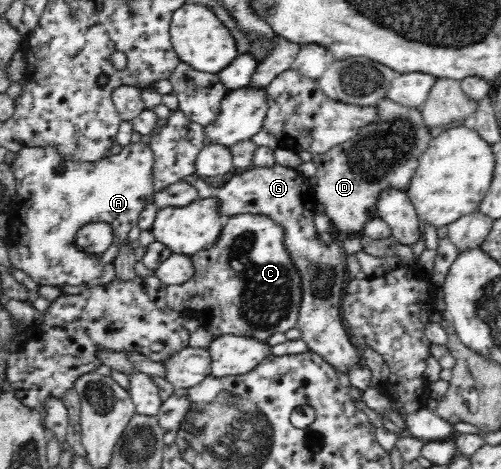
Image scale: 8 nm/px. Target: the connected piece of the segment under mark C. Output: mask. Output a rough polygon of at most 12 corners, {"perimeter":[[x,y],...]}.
{"perimeter":[[266,216],[226,218],[165,307],[214,338],[297,325],[300,273]]}

